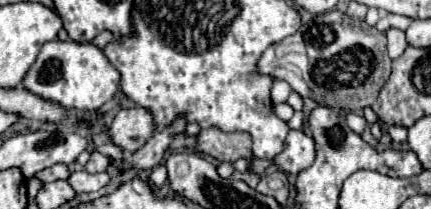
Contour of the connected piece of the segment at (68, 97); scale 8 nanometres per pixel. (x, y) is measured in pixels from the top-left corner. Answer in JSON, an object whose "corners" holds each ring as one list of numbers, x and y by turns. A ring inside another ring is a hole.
{"corners":[[73,40,45,42,37,60,23,78,23,86,33,94,57,102,79,112,97,110,107,104,119,90,119,72,109,64,103,50,95,44,79,44]]}

